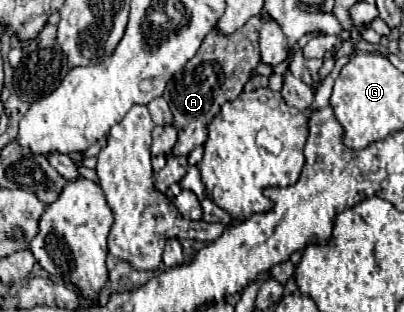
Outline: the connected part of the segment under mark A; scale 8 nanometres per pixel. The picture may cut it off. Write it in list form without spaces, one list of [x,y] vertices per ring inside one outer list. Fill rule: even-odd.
[[[251,17],[233,35],[223,37],[223,35],[211,31],[203,39],[203,45],[199,47],[195,57],[169,81],[163,97],[167,99],[167,103],[171,107],[173,125],[177,127],[177,133],[179,133],[179,139],[175,143],[175,147],[169,151],[169,155],[177,155],[177,157],[189,155],[195,147],[203,145],[207,139],[207,125],[219,113],[221,105],[225,101],[233,101],[235,97],[241,95],[251,73],[261,63],[259,29],[261,29],[261,19]]]

